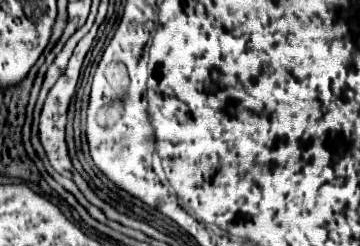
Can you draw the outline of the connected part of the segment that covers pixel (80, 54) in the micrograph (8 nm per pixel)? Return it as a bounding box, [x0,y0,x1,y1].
[38,41,92,177]

